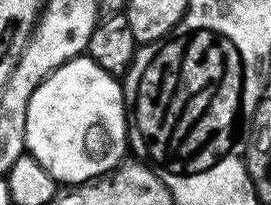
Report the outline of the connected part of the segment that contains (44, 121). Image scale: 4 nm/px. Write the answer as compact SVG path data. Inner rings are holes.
M81 55L58 67L30 95L24 107L24 144L30 156L42 163L54 180L75 187L111 173L125 160L124 149L126 153L130 145L129 120L121 82L98 67L91 57Z

